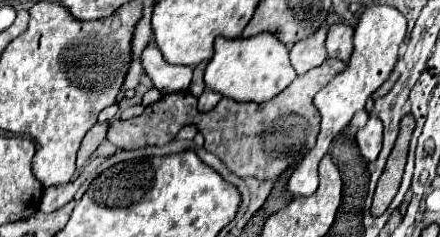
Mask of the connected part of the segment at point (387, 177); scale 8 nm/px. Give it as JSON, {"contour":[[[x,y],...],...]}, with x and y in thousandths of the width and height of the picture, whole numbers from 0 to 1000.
{"contour":[[[925,481],[907,523],[902,599],[889,633],[889,658],[880,667],[880,692],[875,692],[875,717],[870,717],[866,751],[861,751],[861,776],[857,776],[857,802],[852,802],[852,827],[848,827],[848,861],[843,861],[843,903],[848,911],[866,911],[884,878],[889,844],[898,835],[898,819],[907,802],[939,540],[943,540],[943,506],[939,506],[934,481]]]}

